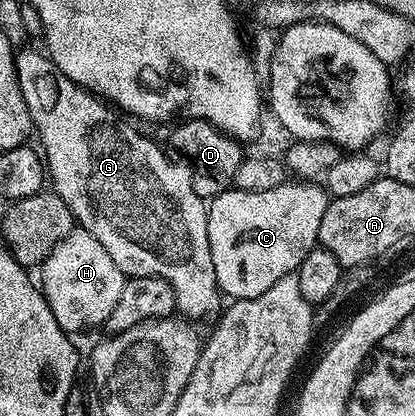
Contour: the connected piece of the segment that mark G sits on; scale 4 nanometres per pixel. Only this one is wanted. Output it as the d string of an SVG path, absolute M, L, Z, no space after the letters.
M30 46L16 51L16 76L22 97L30 109L35 134L40 134L39 146L51 190L70 205L73 220L102 241L102 249L110 253L114 265L118 265L123 275L133 279L158 277L166 281L174 289L176 311L189 321L215 316L222 307L222 292L218 277L214 277L214 261L210 257L208 203L194 193L190 169L169 157L161 144L160 148L138 128L131 127L127 123L129 120L107 102L70 81L43 50L35 51Z

